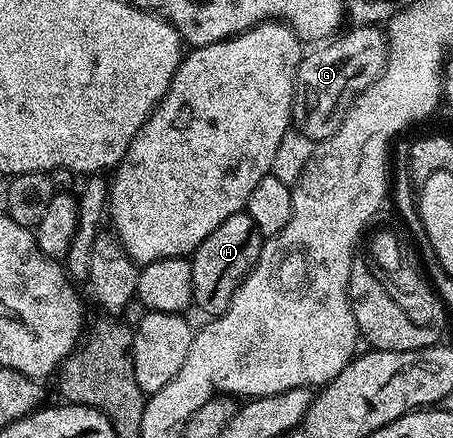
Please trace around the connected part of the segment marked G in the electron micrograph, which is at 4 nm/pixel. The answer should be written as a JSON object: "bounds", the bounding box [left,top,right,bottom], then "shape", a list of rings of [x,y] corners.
{"bounds":[291,24,387,142],"shape":[[[360,24],[348,29],[312,47],[315,49],[304,55],[295,75],[291,118],[294,127],[314,142],[328,140],[338,132],[355,97],[383,73],[387,61],[387,38],[382,27]]]}

